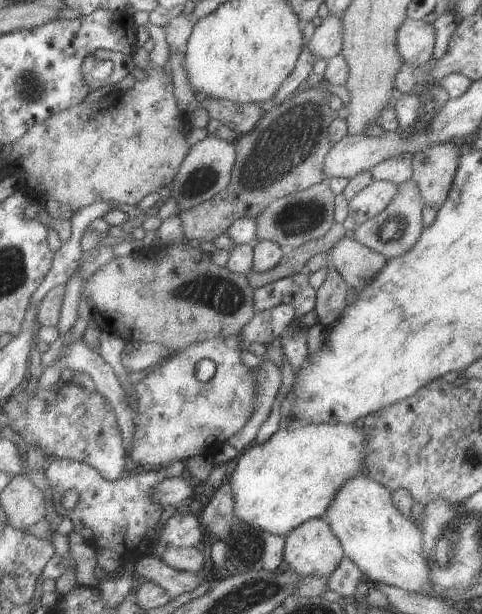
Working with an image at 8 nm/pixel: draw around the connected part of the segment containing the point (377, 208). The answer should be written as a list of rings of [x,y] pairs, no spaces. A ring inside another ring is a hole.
[[[372,180],[364,188],[356,191],[346,202],[347,215],[341,222],[345,230],[355,230],[364,221],[384,210],[394,196],[397,185],[390,181]]]

